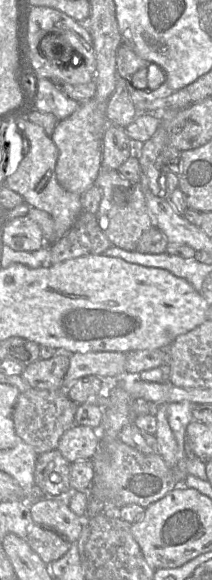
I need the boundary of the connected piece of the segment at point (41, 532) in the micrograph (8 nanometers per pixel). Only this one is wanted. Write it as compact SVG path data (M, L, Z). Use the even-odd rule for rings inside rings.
M35 523L29 526L26 540L45 564L60 559L72 545L55 530Z

